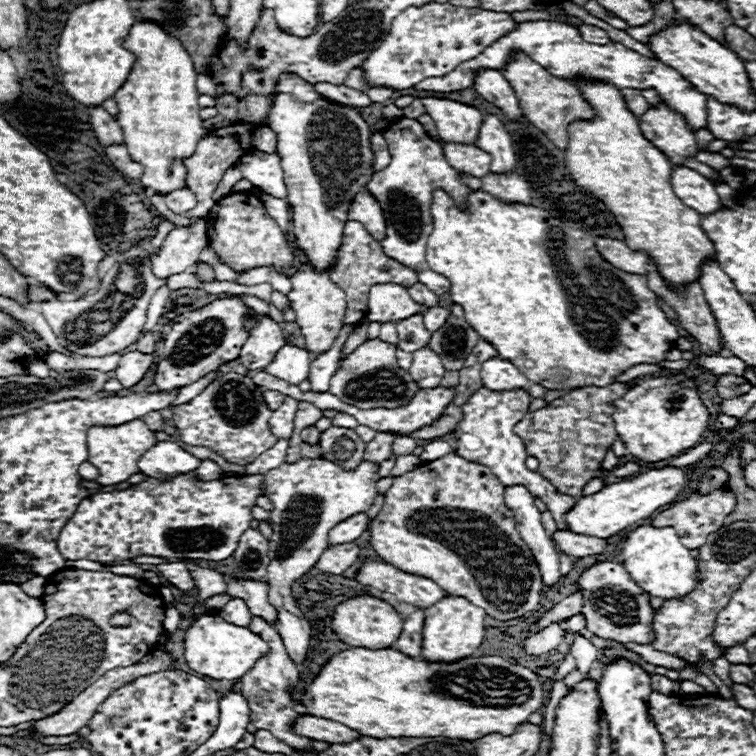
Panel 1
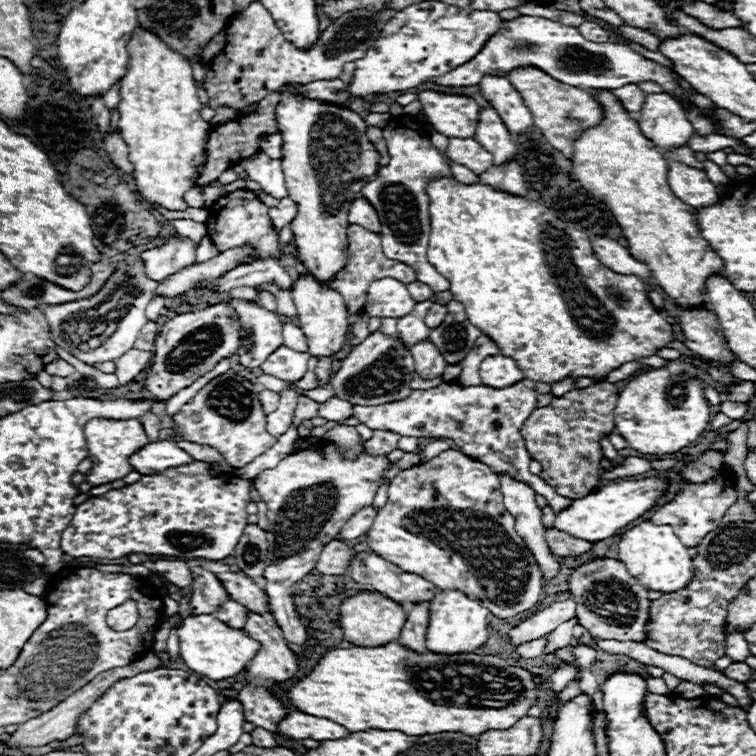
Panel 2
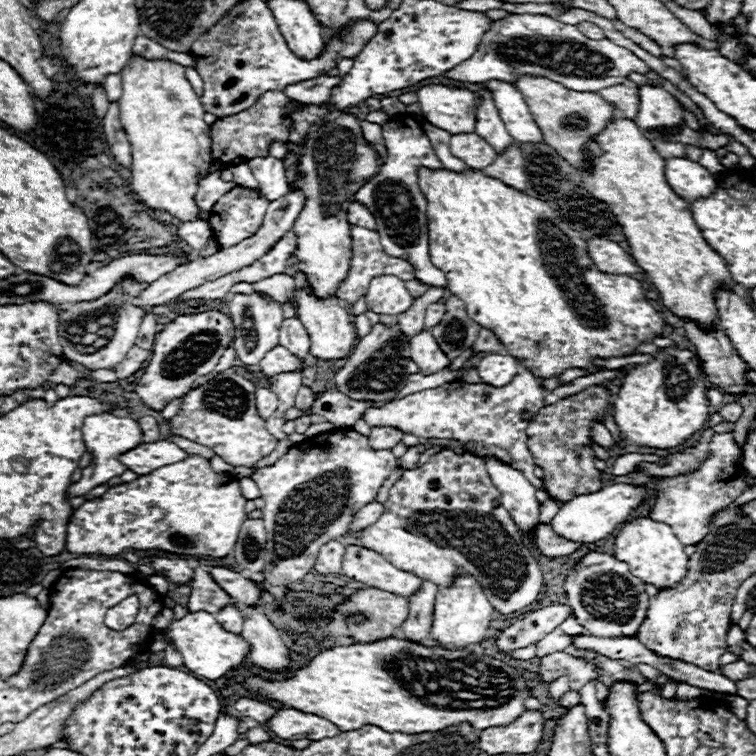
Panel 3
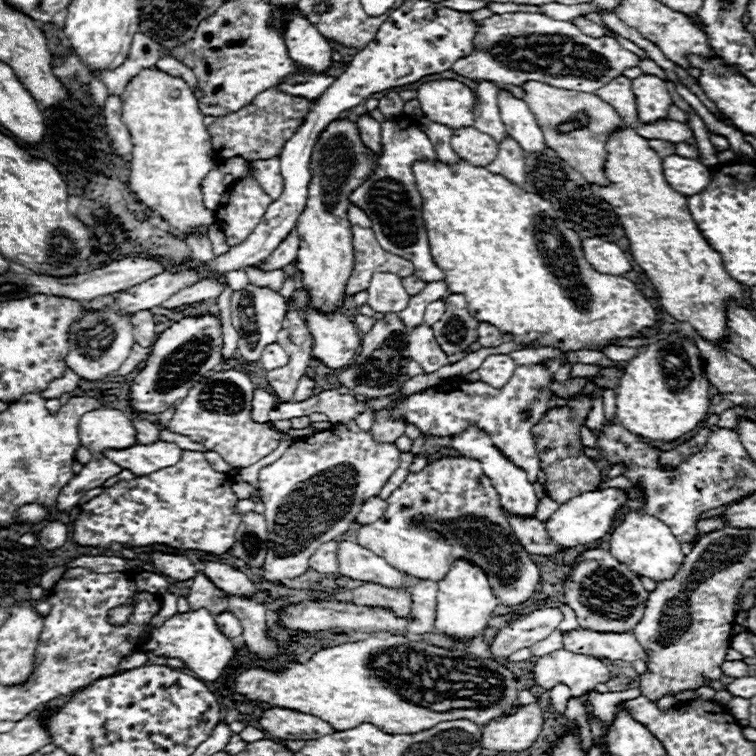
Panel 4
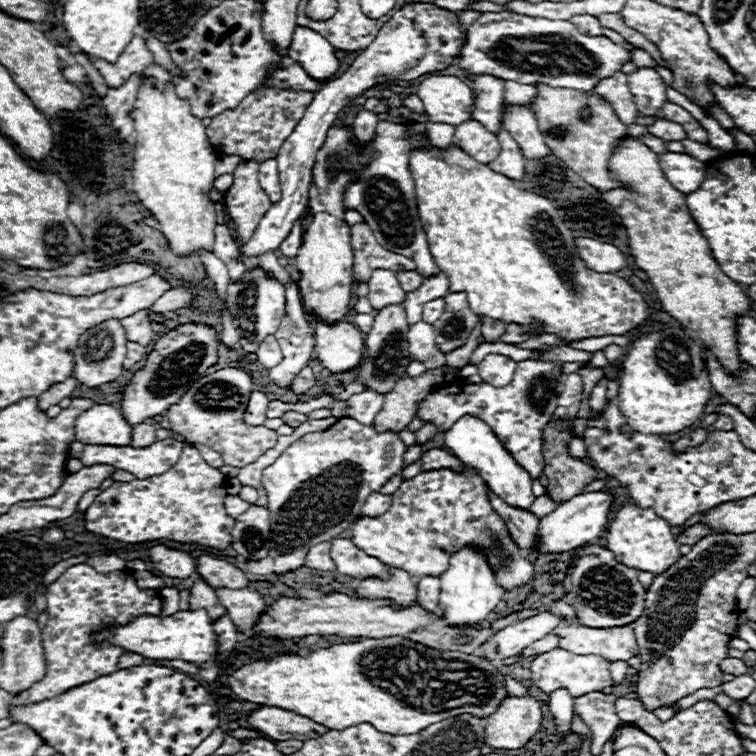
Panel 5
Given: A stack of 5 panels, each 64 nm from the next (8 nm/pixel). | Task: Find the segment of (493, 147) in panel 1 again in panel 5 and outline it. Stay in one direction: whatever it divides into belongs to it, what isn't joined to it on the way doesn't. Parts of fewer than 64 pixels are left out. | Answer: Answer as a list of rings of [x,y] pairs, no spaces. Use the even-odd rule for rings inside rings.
[[[478,76],[474,80],[474,110],[472,118],[480,122],[492,134],[500,132],[500,110],[504,98],[504,82],[490,76]]]

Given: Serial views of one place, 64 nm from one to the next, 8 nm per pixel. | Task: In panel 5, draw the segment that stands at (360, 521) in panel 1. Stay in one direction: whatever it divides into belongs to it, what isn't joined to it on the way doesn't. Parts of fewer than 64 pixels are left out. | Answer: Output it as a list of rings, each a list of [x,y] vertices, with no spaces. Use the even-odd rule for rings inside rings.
[[[370,494],[370,498],[366,498],[366,504],[362,508],[362,516],[370,516],[376,518],[380,514],[384,514],[390,508],[392,496],[384,496],[384,494]]]

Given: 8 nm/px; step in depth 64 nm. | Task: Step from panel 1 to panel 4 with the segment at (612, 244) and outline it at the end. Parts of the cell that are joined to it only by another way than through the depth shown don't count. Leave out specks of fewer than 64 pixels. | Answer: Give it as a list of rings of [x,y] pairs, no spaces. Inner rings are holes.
[[[602,238],[582,240],[586,260],[602,274],[624,274],[632,270],[624,250],[614,242],[604,242]]]

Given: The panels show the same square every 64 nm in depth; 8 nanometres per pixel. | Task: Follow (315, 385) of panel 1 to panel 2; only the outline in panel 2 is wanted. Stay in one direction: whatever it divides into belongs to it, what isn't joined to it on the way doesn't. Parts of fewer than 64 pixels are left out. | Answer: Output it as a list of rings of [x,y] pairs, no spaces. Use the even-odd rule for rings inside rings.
[[[322,356],[322,358],[318,358],[318,366],[316,366],[316,384],[318,386],[328,384],[330,374],[332,374],[332,358],[334,356]]]

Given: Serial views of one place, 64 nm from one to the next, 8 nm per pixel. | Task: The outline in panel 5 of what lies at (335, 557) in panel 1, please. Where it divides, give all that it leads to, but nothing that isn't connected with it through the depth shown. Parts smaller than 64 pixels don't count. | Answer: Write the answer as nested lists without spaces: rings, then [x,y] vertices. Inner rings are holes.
[[[320,542],[318,546],[312,546],[310,554],[306,556],[306,562],[304,566],[308,568],[314,568],[314,570],[322,570],[322,572],[332,572],[336,570],[336,564],[330,556],[330,542]]]

